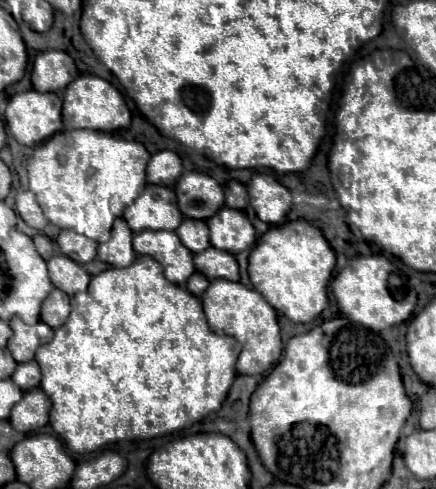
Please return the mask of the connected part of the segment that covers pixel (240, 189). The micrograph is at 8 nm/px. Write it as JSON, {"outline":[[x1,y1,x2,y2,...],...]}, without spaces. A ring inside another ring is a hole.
{"outline":[[230,182,226,188,226,206,236,208,236,210,244,210,246,204,248,204,246,186,240,182]]}

